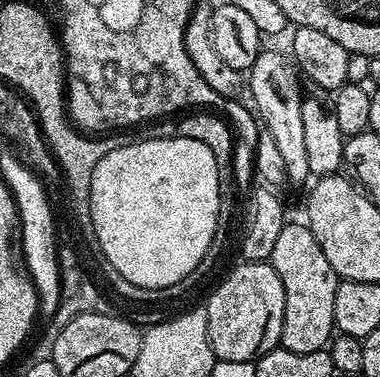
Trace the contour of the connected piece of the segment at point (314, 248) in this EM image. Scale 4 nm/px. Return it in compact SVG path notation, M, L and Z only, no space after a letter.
M303 223L284 224L281 236L273 246L269 264L277 271L281 287L285 287L285 319L281 327L279 345L298 353L327 349L336 332L333 299L337 296L341 279L333 271L333 267L329 267L329 259L325 259L321 243L313 239L313 231Z

